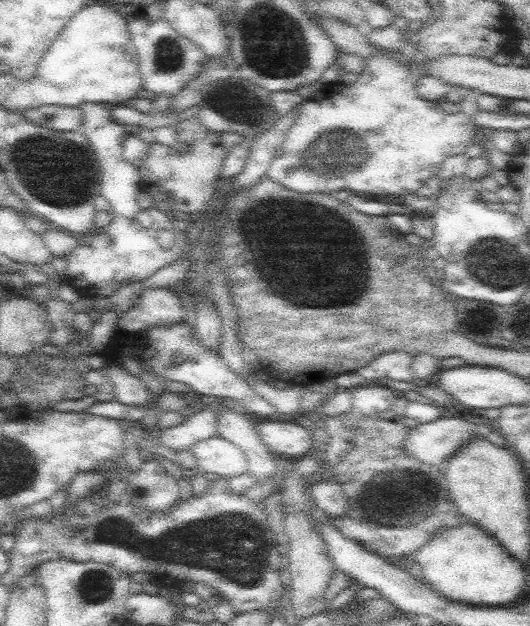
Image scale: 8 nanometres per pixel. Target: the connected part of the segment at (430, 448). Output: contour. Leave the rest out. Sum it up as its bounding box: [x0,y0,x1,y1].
[403,416,482,469]

